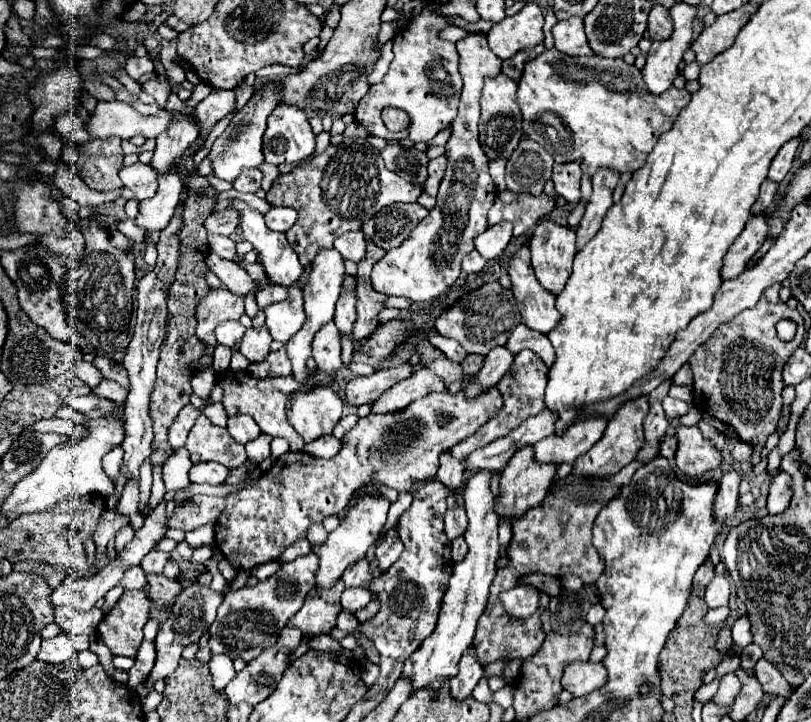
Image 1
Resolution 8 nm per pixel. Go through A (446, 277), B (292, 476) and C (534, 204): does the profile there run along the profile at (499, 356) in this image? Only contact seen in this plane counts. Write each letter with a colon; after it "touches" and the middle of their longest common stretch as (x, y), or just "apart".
A: apart
B: touches (477, 394)
C: apart

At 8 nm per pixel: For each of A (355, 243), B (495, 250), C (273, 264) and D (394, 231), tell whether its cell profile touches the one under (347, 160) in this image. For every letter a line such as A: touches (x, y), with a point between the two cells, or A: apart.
A: touches (342, 233)
B: apart
C: touches (294, 249)
D: touches (387, 206)

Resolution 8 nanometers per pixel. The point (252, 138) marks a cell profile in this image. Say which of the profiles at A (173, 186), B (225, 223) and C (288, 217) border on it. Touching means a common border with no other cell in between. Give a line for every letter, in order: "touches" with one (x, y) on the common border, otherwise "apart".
A: apart
B: apart
C: apart

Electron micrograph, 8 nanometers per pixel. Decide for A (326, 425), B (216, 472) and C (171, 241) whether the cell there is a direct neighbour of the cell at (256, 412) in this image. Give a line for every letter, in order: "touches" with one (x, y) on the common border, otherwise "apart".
A: touches (295, 430)
B: apart
C: apart

